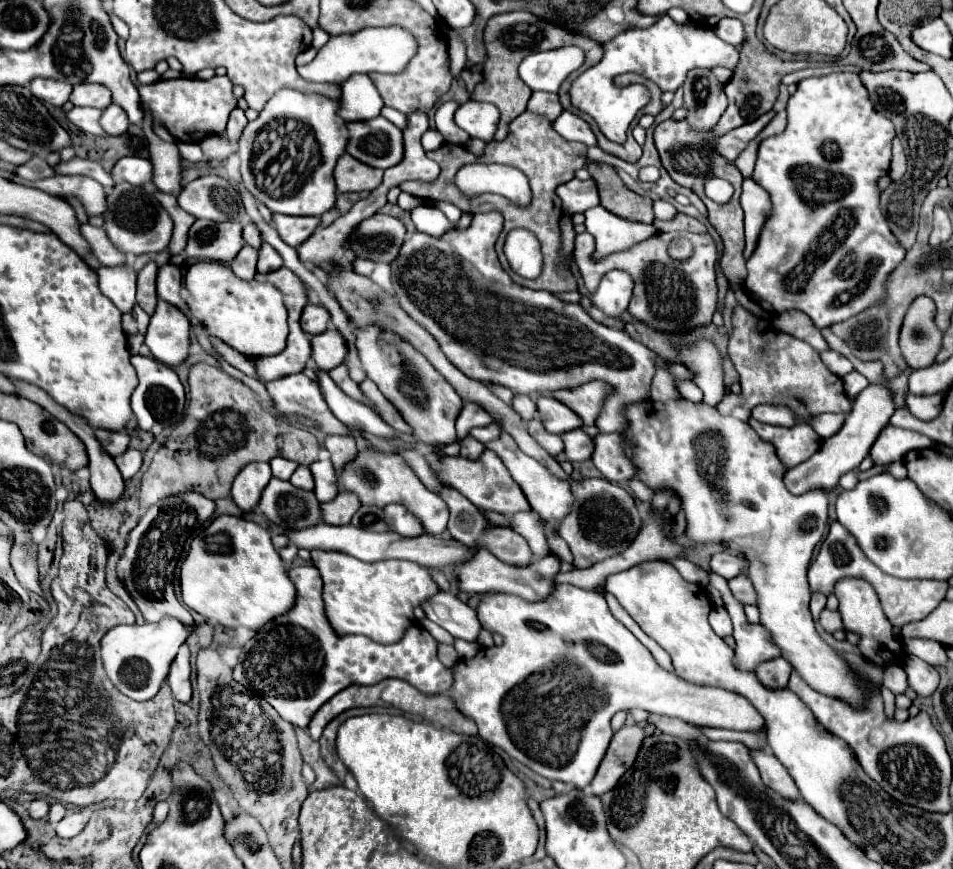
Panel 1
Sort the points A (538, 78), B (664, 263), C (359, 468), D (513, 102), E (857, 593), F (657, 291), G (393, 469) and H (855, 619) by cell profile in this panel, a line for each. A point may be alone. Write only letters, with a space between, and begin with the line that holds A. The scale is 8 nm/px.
A
B F
C G
D
E H

